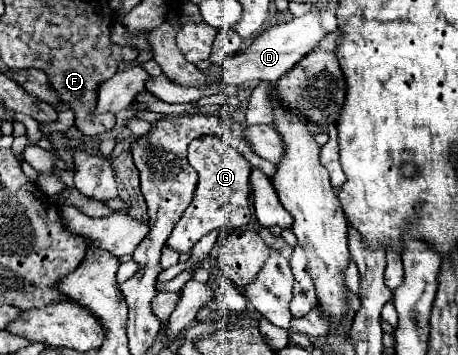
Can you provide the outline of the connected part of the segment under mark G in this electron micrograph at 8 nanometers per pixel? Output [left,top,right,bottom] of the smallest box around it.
[168,137,250,253]

